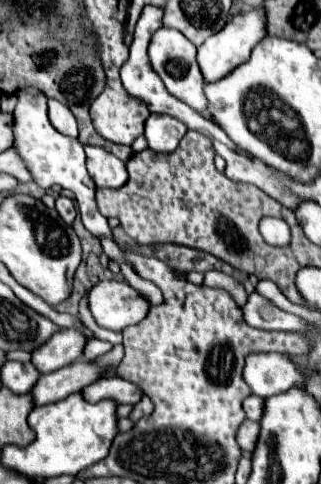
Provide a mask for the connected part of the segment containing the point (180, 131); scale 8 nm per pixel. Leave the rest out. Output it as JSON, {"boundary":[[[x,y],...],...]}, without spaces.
{"boundary":[[[153,113],[147,119],[147,141],[153,151],[173,151],[183,135],[187,133],[187,125],[171,115]]]}

